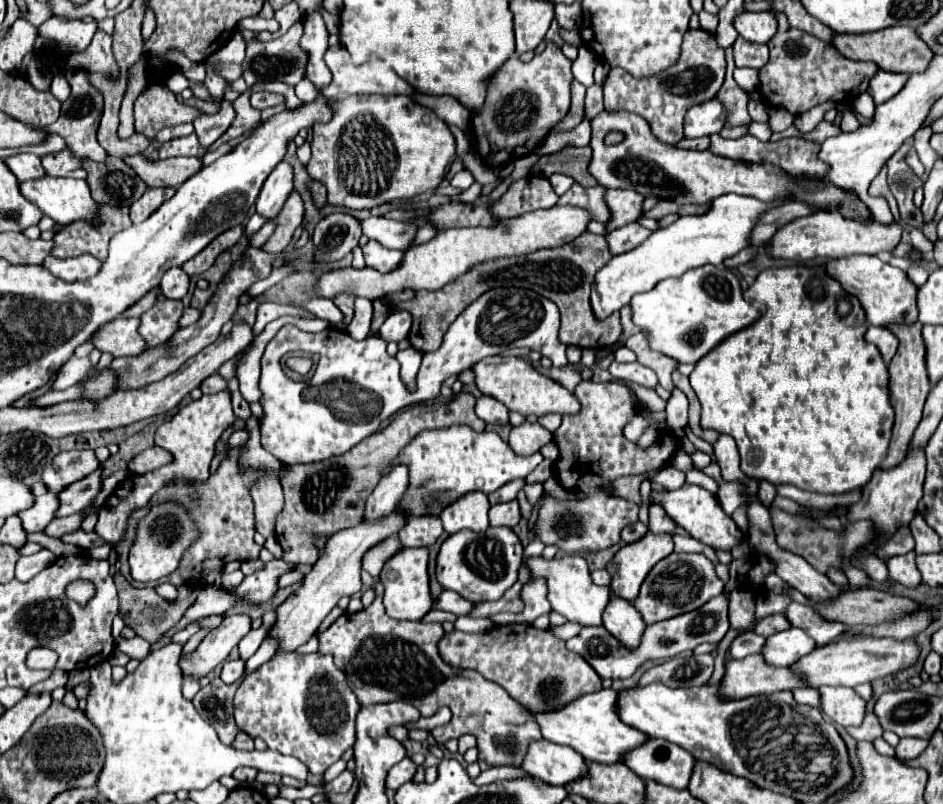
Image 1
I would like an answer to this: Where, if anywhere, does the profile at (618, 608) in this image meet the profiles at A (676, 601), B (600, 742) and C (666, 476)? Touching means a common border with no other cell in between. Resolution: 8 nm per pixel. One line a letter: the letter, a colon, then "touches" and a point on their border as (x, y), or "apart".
A: touches (639, 612)
B: apart
C: apart

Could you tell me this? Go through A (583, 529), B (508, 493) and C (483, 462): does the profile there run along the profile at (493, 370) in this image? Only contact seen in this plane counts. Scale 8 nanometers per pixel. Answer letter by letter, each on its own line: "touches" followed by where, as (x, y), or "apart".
A: touches (579, 408)
B: apart
C: apart

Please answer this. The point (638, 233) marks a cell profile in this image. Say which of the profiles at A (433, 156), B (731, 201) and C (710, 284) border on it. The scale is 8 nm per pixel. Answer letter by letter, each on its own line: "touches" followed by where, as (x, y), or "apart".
A: apart
B: touches (634, 247)
C: apart

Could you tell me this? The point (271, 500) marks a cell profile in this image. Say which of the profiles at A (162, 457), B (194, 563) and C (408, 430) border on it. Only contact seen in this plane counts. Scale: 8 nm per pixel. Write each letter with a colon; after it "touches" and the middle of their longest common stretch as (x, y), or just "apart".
A: apart
B: touches (252, 498)
C: touches (282, 507)

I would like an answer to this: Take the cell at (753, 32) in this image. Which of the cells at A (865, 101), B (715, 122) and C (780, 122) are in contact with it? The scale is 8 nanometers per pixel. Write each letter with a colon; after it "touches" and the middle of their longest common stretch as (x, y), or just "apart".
A: apart
B: apart
C: apart

